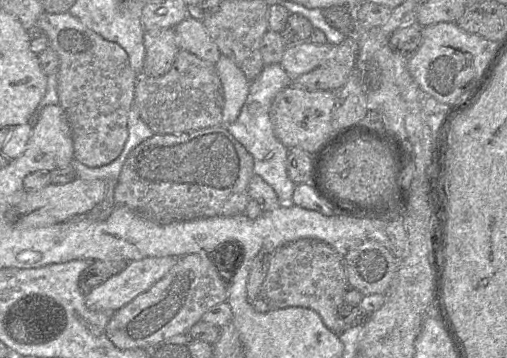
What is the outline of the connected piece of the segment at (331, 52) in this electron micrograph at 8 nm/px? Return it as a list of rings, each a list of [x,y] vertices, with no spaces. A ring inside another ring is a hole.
[[[309,42],[289,47],[285,49],[280,65],[291,78],[296,78],[335,56],[335,47],[329,43],[318,45]]]

